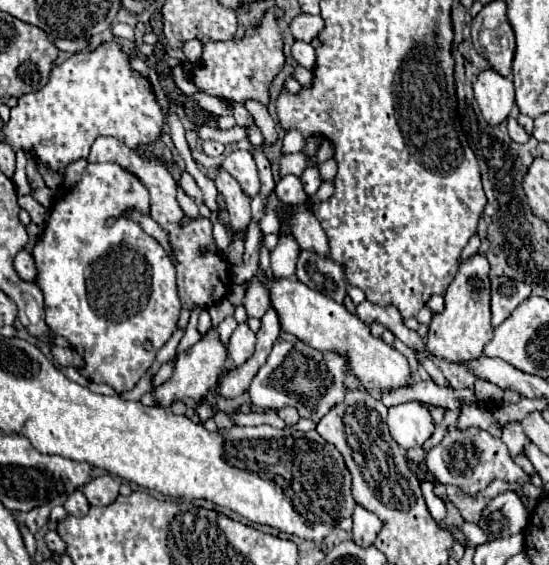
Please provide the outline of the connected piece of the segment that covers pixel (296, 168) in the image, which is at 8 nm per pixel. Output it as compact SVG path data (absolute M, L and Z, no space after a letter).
M296 152L296 154L288 154L288 158L290 158L290 166L280 166L280 174L300 174L304 168L306 168L306 158L304 158L304 154L300 154L300 152Z

